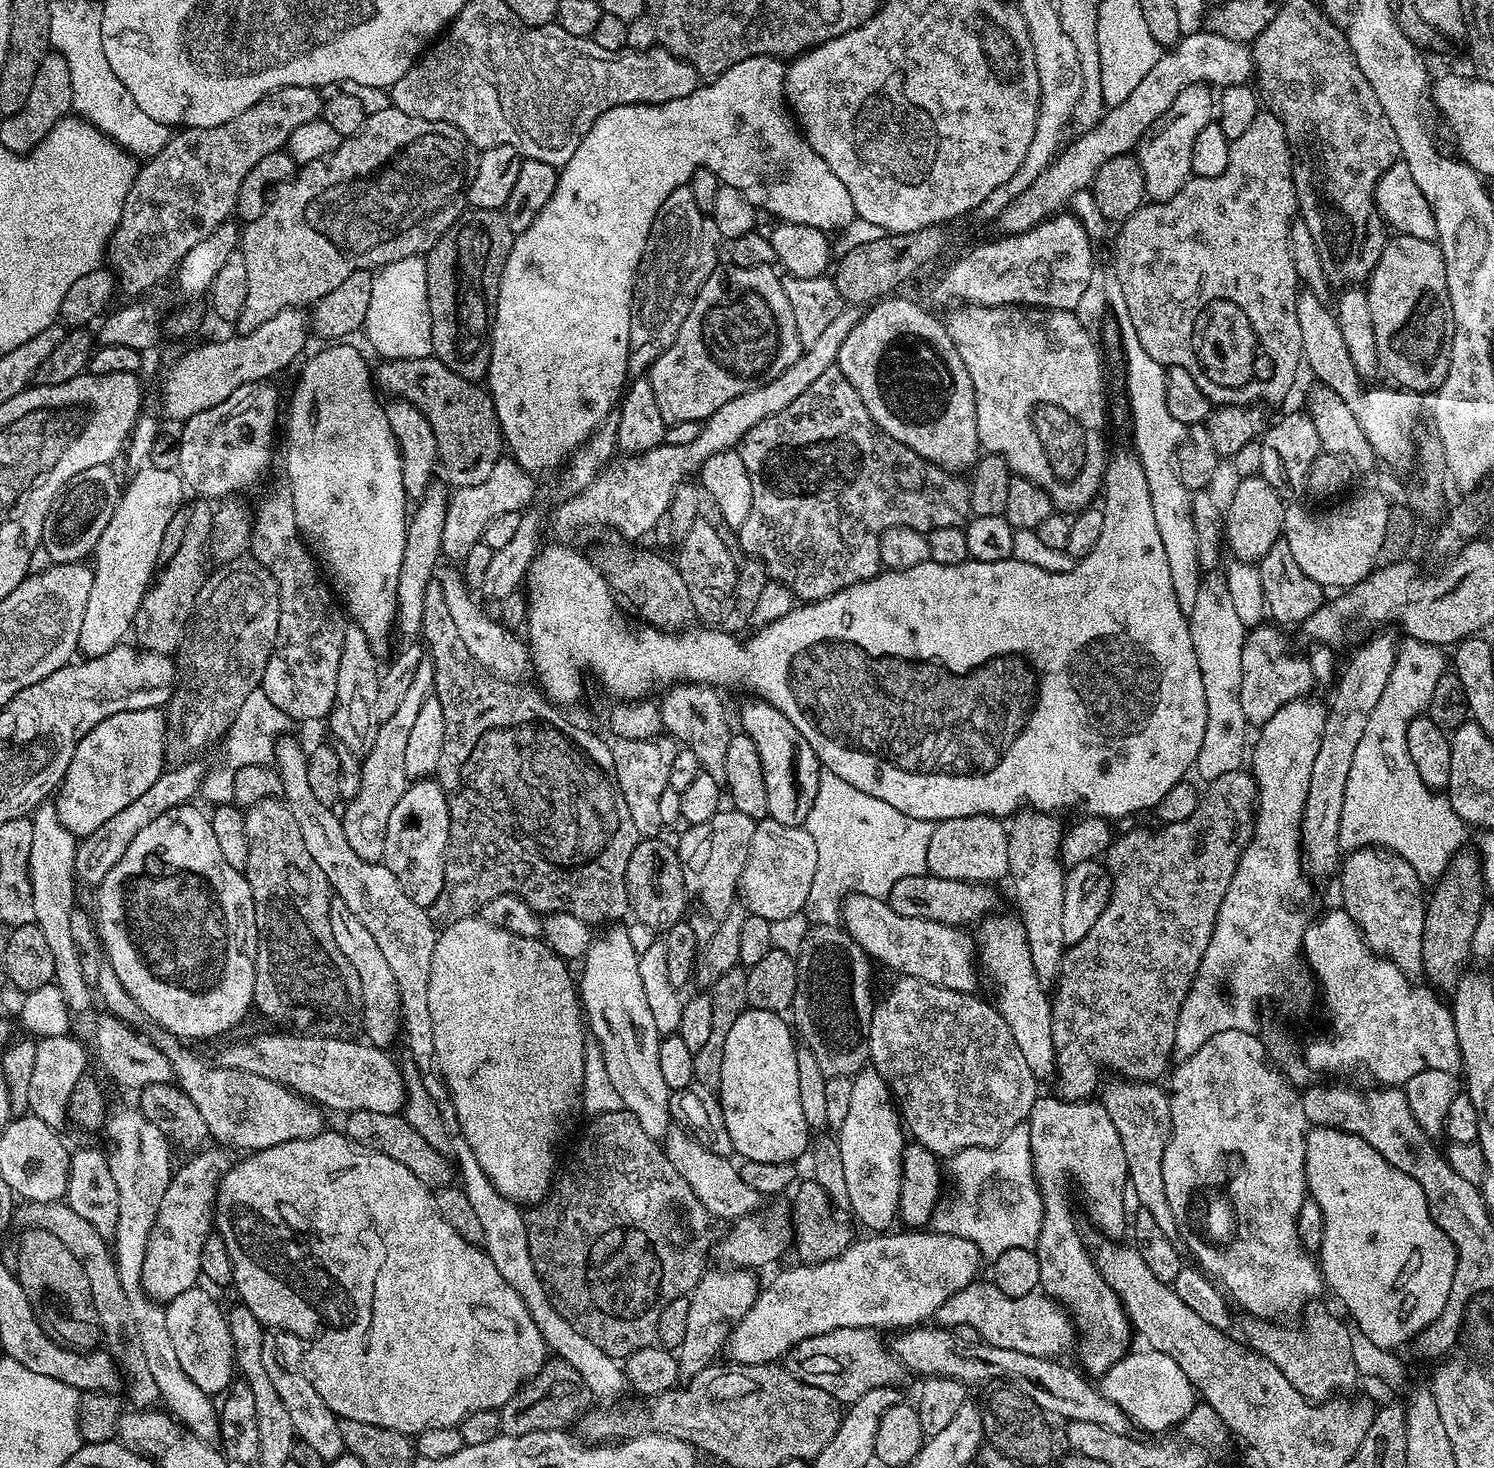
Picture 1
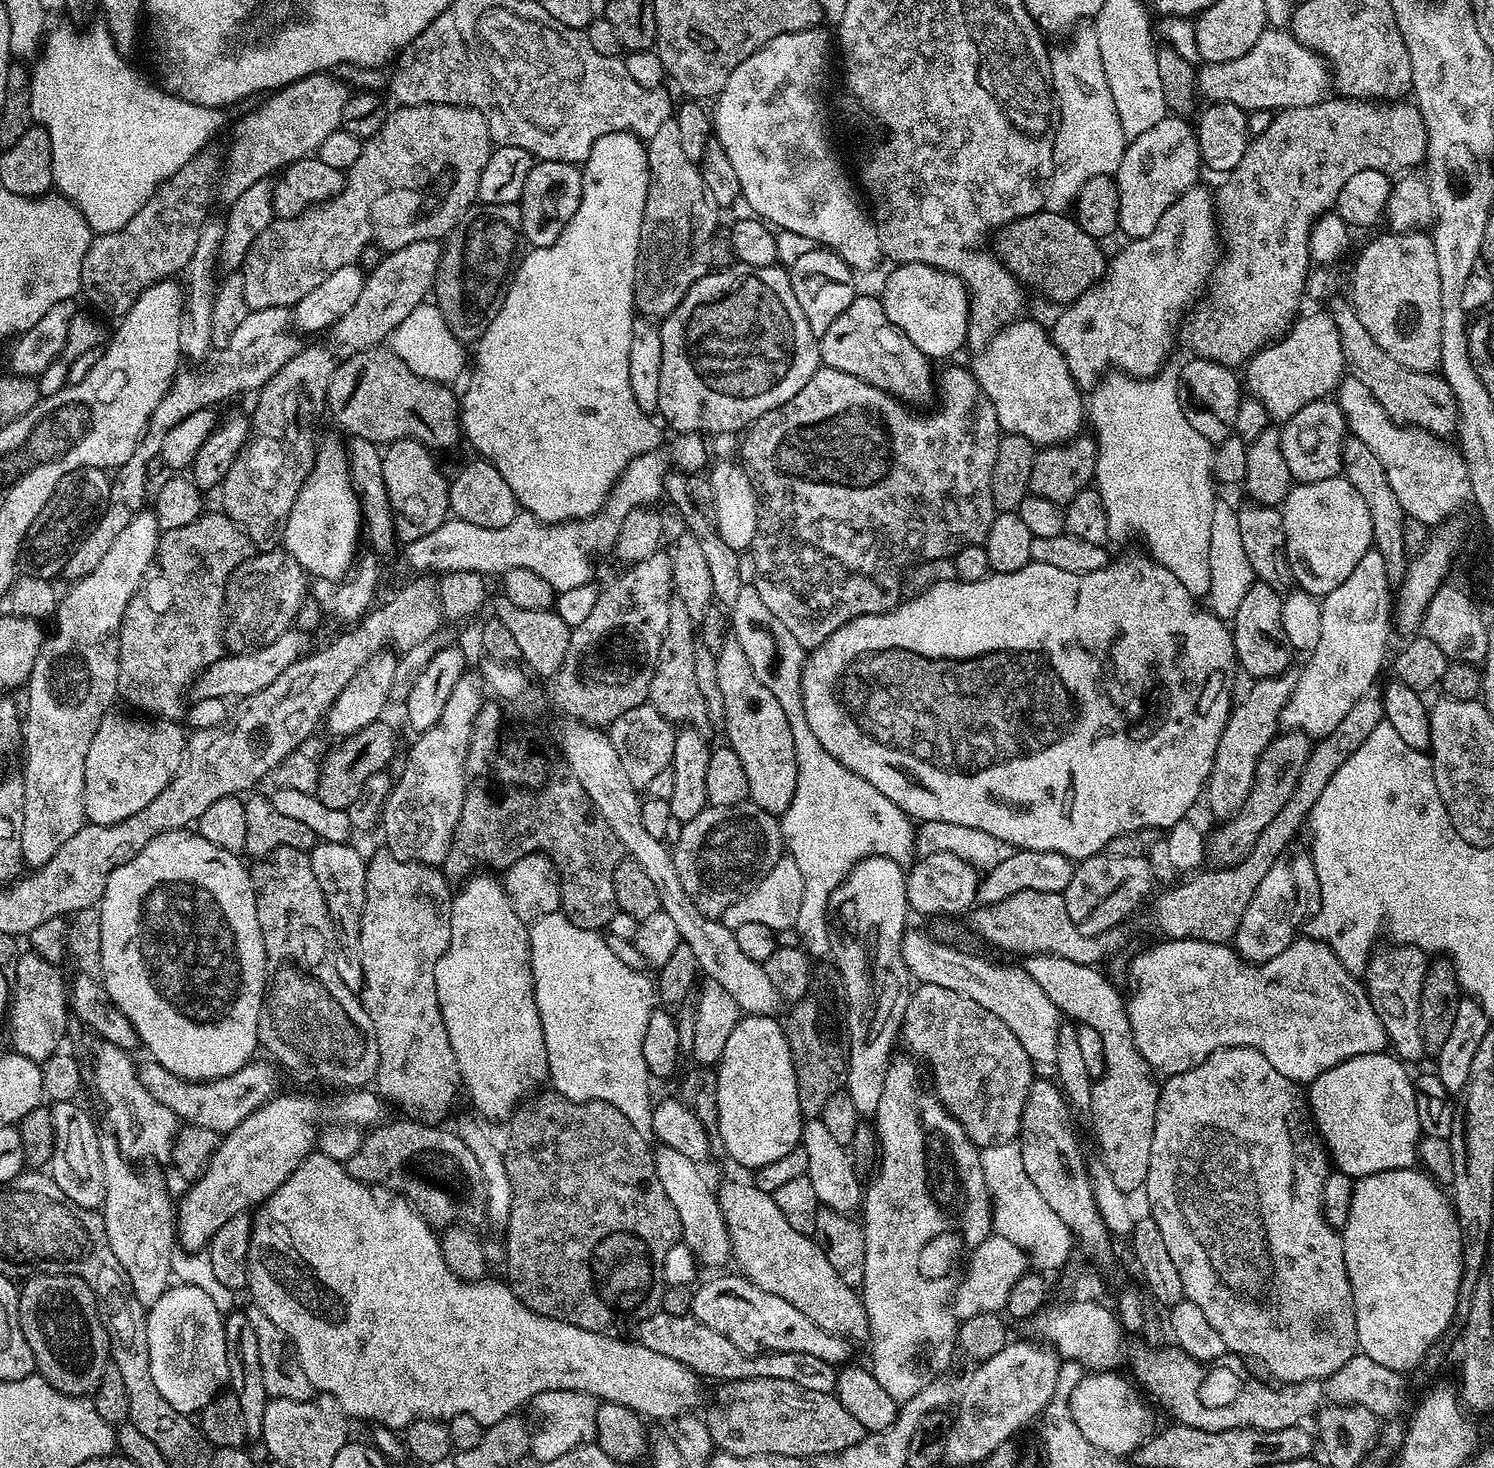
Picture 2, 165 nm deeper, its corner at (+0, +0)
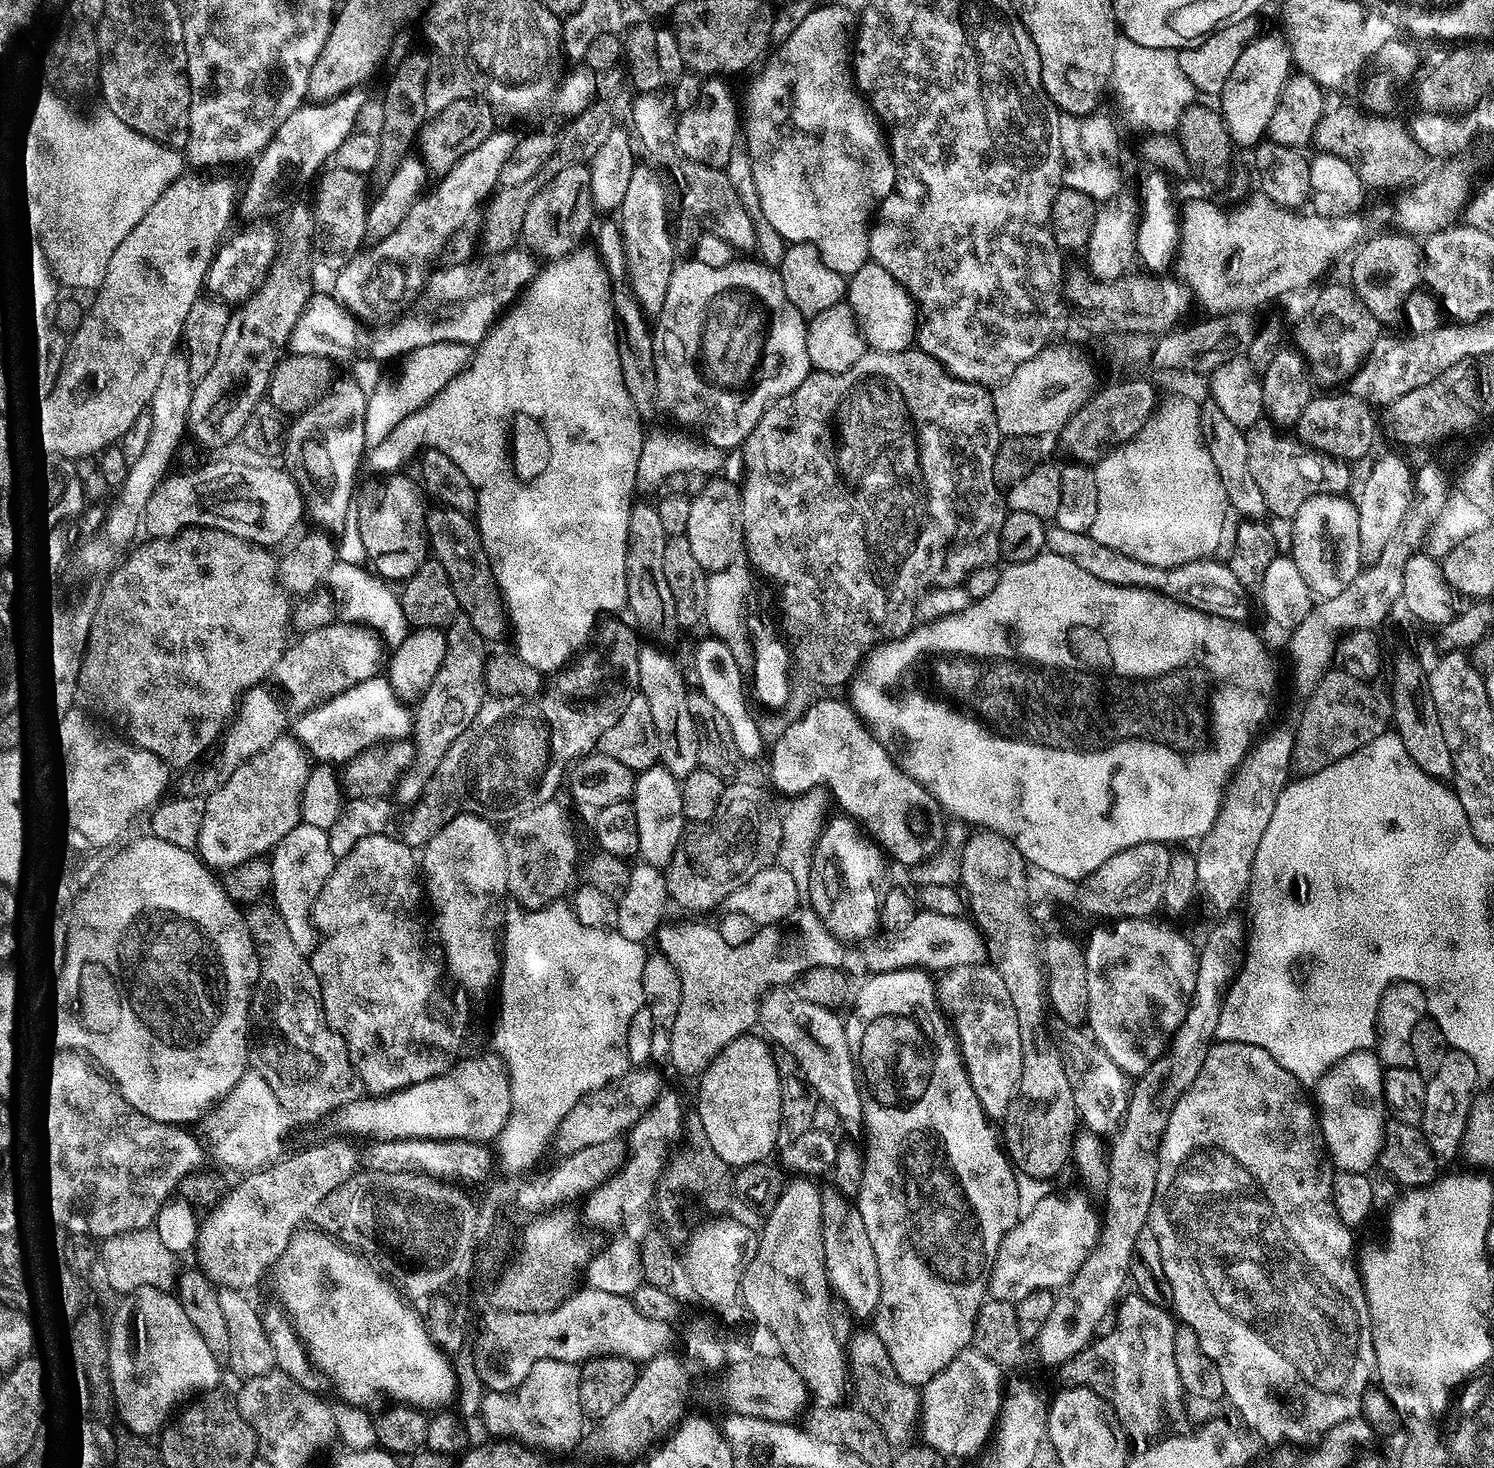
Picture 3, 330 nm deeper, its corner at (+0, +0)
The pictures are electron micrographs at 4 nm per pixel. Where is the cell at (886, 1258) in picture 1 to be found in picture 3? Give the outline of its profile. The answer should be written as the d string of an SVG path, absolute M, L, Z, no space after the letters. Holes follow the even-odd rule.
M1041 1195L1036 1205L1009 1230L998 1246L992 1277L988 1279L991 1299L1016 1304L1039 1288L1063 1289L1072 1283L1072 1275L1082 1262L1086 1262L1097 1239L1097 1211L1095 1214L1082 1197L1067 1200L1064 1196Z

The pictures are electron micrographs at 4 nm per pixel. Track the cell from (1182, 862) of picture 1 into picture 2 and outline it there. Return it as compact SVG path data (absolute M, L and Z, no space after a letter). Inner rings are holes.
M1288 730L1283 734L1269 742L1257 762L1256 780L1240 811L1231 819L1225 819L1219 825L1221 828L1213 836L1207 837L1207 855L1213 856L1217 865L1227 866L1244 860L1246 854L1250 854L1254 842L1258 842L1258 834L1262 834L1262 830L1274 822L1278 810L1282 810L1290 794L1294 794L1294 786L1298 786L1298 778L1302 778L1302 770L1312 753L1313 741L1299 730Z

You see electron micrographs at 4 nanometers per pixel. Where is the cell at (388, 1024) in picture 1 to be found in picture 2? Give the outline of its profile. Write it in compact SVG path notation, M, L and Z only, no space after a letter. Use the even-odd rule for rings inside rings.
M320 842L311 850L312 869L314 870L314 878L318 882L318 887L322 889L322 898L326 898L326 906L328 913L332 919L338 933L339 952L336 965L338 966L338 978L342 978L342 982L346 982L346 986L350 991L359 994L364 988L364 975L362 974L362 962L360 961L360 949L357 947L360 939L360 923L362 922L362 906L366 902L366 874L368 866L365 857L360 857L360 852L356 848L352 848L351 843L339 844L338 842Z

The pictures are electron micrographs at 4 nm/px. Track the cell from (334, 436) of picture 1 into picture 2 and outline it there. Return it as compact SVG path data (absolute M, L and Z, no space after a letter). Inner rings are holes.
M317 447L316 464L304 480L286 522L283 551L291 554L309 577L339 582L351 573L357 559L356 543L362 540L362 507L352 484L348 454L343 447Z

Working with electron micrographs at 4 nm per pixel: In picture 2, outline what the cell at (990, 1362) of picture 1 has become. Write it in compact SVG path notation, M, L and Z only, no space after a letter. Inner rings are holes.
M724 1274L713 1275L716 1276L713 1280L708 1280L701 1288L697 1287L695 1289L690 1315L698 1322L702 1322L702 1326L710 1326L710 1330L718 1330L718 1334L723 1334L726 1338L730 1338L730 1342L734 1342L734 1346L738 1346L738 1350L742 1350L747 1356L758 1356L766 1352L798 1352L800 1354L814 1354L814 1358L822 1358L822 1362L837 1366L847 1365L851 1361L848 1359L852 1356L854 1344L847 1336L835 1336L826 1330L822 1330L815 1322L810 1322L810 1318L806 1318L806 1314L802 1314L802 1310L797 1310L796 1307L790 1306L790 1302L785 1302L783 1298L778 1298L778 1294L770 1294L767 1290L762 1290L762 1286L754 1286L754 1282L743 1274L735 1274L736 1276L720 1275Z

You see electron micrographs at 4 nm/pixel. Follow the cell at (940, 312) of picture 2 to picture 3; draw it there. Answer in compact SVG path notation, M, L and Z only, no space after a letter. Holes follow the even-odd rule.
M871 262L863 264L847 281L846 302L854 310L867 343L875 351L906 352L913 347L918 336L918 304L882 266Z

